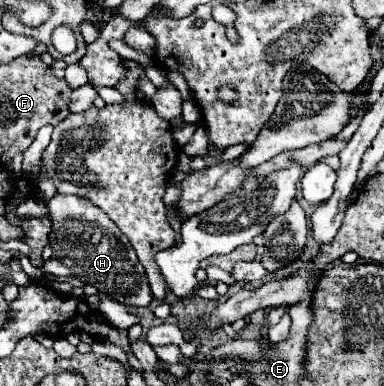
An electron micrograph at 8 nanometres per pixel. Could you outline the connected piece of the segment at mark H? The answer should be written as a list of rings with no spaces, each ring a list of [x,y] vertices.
[[[54,195],[48,201],[48,215],[52,215],[52,259],[44,263],[44,273],[56,277],[78,277],[84,285],[102,285],[102,295],[116,299],[128,307],[148,307],[152,303],[152,291],[146,271],[136,257],[128,237],[92,203],[76,199],[76,195]]]

